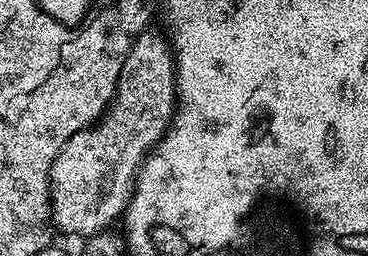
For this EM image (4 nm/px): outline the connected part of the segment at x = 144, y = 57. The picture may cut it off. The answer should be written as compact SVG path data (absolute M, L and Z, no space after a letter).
M148 28L140 34L135 35L135 41L131 44L131 51L125 56L125 64L121 68L121 76L119 83L115 89L115 97L111 100L109 109L104 113L102 119L90 128L77 132L69 141L61 148L61 152L53 160L53 168L51 169L51 222L54 229L59 230L63 234L76 234L79 240L92 238L94 234L114 227L115 221L120 221L121 215L126 211L128 203L131 202L131 194L135 190L135 175L138 174L140 166L143 165L144 158L147 157L149 151L154 147L167 132L171 120L175 116L177 109L177 91L175 89L175 56L173 47L166 37L163 38L154 28Z

